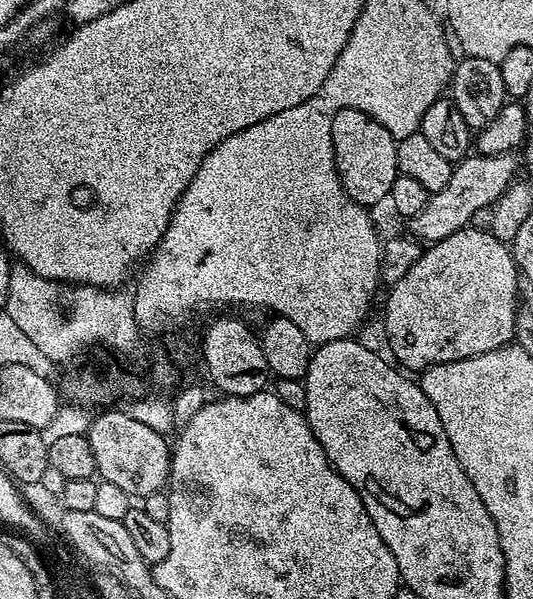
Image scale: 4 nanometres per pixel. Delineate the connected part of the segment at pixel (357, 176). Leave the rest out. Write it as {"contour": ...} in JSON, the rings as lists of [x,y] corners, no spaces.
{"contour":[[[345,109],[332,119],[332,151],[340,183],[346,195],[357,205],[375,207],[389,198],[392,183],[399,177],[396,151],[398,141],[384,126],[378,122],[377,116]]]}

